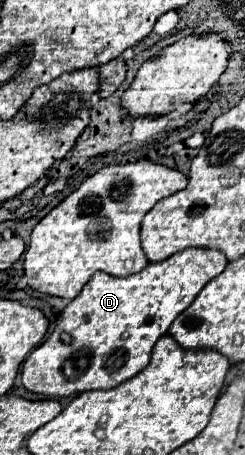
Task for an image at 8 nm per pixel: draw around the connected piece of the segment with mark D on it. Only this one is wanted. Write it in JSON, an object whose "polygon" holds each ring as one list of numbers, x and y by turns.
{"polygon":[[187,248,163,262,149,262,141,272,117,278,111,274,95,272,91,280,85,284,81,294,71,300,71,304,63,310,61,322,55,326,51,336,33,348,29,358,23,364,21,380,29,392,43,394,43,396,73,396,85,390,109,390,137,372,141,372,149,364,153,344,169,330,171,322,179,312,183,312,201,288,219,276,227,266,227,258,219,250,205,250,205,248]]}

